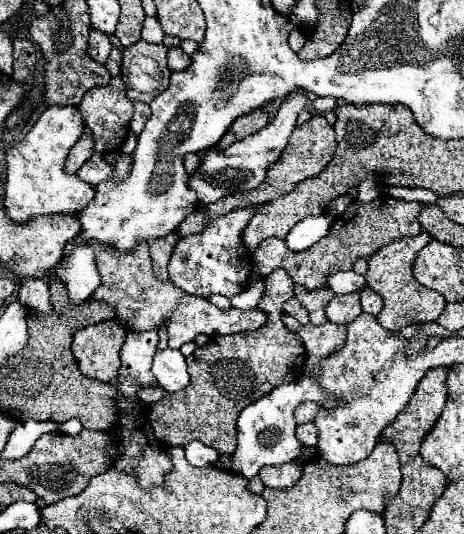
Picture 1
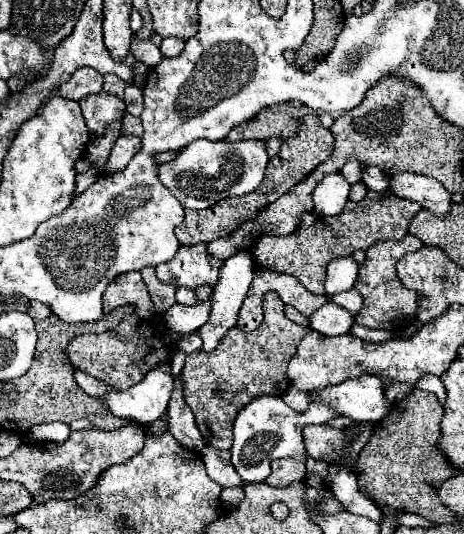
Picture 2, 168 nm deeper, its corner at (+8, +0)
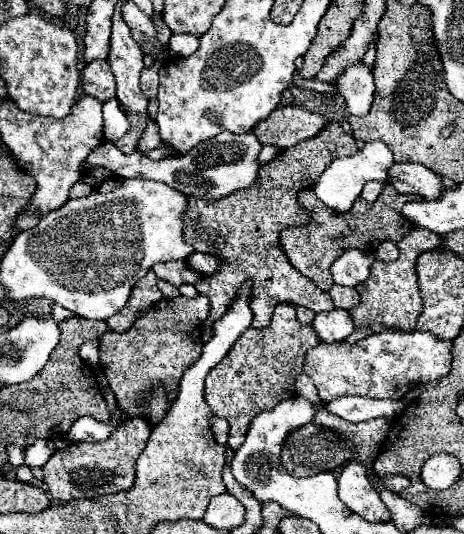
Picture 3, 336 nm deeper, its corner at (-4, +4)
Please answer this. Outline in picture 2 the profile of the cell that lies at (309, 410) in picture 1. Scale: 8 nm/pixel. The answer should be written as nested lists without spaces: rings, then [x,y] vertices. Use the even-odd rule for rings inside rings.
[[[290,387],[290,389],[284,393],[282,399],[284,399],[284,403],[290,405],[296,413],[304,413],[304,411],[308,409],[308,405],[310,405],[308,393],[304,393],[304,391],[296,389],[296,387]]]

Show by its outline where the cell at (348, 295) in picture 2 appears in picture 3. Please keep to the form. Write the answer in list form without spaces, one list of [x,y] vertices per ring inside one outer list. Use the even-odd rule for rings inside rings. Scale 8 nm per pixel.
[[[334,285],[330,291],[328,291],[334,307],[338,309],[352,309],[358,305],[358,293],[354,287],[340,287],[340,285]]]

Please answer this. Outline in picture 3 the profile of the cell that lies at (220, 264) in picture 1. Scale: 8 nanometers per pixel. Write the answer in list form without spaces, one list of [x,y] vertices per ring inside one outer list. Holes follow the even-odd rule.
[[[166,261],[166,263],[156,263],[152,267],[158,279],[172,283],[174,287],[180,287],[182,283],[194,283],[196,279],[204,277],[200,273],[190,273],[186,261]]]

